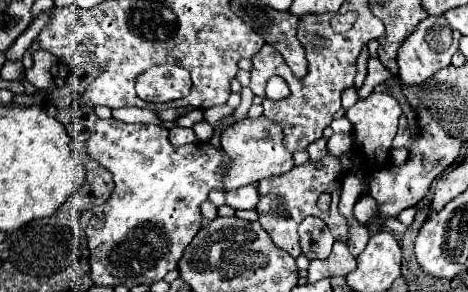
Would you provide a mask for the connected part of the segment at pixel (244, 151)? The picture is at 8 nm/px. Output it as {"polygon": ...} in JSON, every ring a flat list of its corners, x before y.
{"polygon":[[265,116,259,118,247,118,239,124,231,124,223,134,221,134,221,146,231,158,229,170,223,176,225,190,235,190,247,184,257,184,259,180,271,178,271,176,281,176,287,174,293,168,293,156,283,148,281,144,283,132,279,124,267,120]]}

